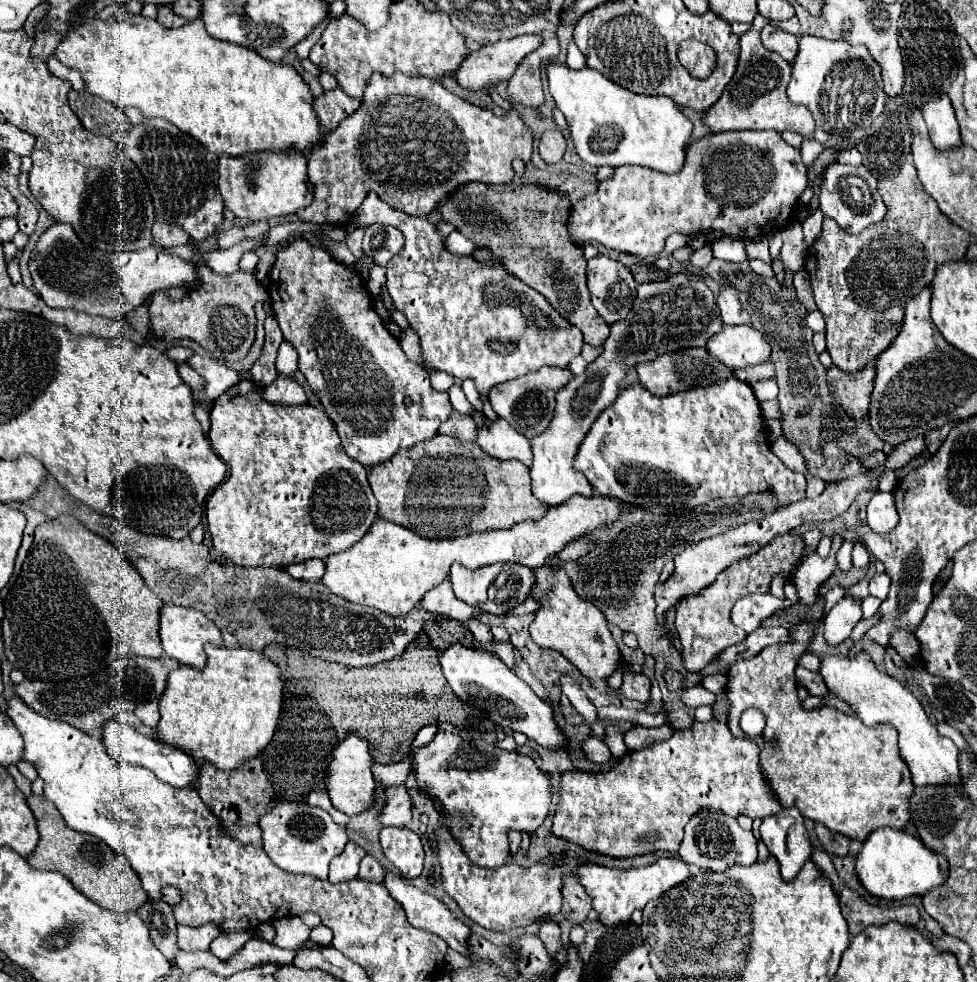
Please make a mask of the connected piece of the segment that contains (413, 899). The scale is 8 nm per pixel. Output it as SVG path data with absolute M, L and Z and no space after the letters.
M386 872L386 878L384 878L384 886L402 904L402 908L406 910L406 916L410 918L410 924L414 924L416 928L424 928L428 932L434 932L434 934L442 936L452 950L468 956L468 944L466 944L466 940L470 936L470 928L464 922L460 922L438 898L420 892L418 888L414 888L412 884L408 884L404 878L398 878L398 876L388 874L388 872Z

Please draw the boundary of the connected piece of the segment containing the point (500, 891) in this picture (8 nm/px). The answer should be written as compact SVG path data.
M440 818L440 828L436 830L436 836L440 838L438 858L442 866L444 890L458 902L460 910L470 920L474 920L482 928L502 932L518 926L530 926L548 914L558 914L558 908L562 906L562 874L558 866L536 864L524 870L522 866L516 866L508 860L496 872L490 872L488 868L470 864L468 856L462 852L460 844L450 836L444 824L444 818Z

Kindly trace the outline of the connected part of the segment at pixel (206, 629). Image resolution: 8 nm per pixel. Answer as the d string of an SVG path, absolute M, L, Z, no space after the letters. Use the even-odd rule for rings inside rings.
M164 606L160 608L160 640L162 640L162 648L166 652L168 658L178 660L182 666L192 666L202 670L204 668L204 644L212 642L216 646L222 644L222 634L218 632L216 624L202 616L198 610L190 610L190 608L182 608L182 606Z

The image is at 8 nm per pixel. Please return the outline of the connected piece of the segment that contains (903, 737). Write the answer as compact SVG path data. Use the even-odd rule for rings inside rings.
M864 650L854 656L824 656L820 660L820 676L828 692L844 700L866 726L888 724L898 732L898 754L908 766L914 786L960 786L958 748L954 742L936 732L918 698L894 676L880 672Z

